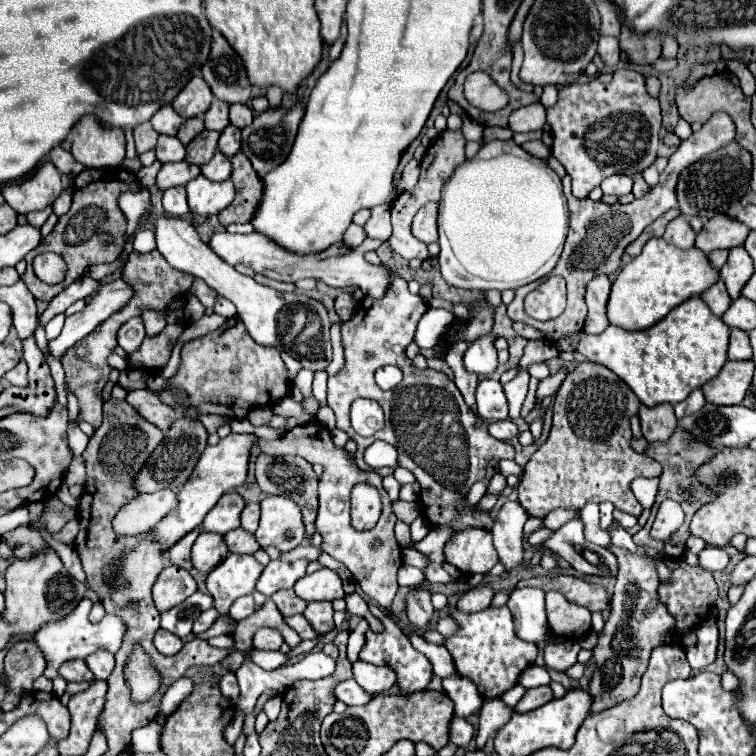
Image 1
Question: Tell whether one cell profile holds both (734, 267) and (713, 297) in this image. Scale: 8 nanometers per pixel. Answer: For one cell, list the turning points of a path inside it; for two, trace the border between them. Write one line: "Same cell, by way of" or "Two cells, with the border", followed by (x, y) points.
Two cells, with the border (720, 279), (723, 280), (723, 282), (725, 283), (727, 292), (729, 293), (729, 296), (731, 297), (732, 301)

